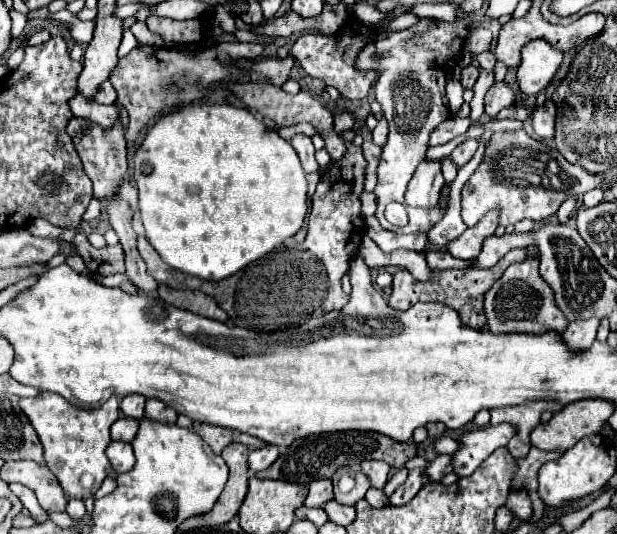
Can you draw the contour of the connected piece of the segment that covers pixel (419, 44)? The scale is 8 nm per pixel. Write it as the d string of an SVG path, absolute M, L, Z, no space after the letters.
M429 19L419 21L415 27L409 27L405 31L395 31L387 39L373 41L365 51L361 51L361 57L357 57L357 65L361 69L371 69L371 63L377 63L377 71L381 73L377 83L375 83L375 99L381 105L387 121L389 121L389 135L387 143L383 145L381 153L381 163L377 167L377 187L373 193L377 195L377 211L375 217L379 223L395 233L427 233L435 223L443 219L443 215L449 209L449 185L441 189L441 201L437 207L431 209L421 209L421 207L409 207L409 217L411 223L401 227L397 231L395 225L389 225L385 219L385 205L391 201L405 203L405 189L407 183L411 181L417 165L425 159L427 153L427 143L431 131L449 119L449 107L447 107L447 97L445 97L445 75L449 69L449 63L437 63L437 59L443 55L443 47L449 47L455 37L465 39L467 33L473 29L473 23L467 19L459 19L455 23L439 21L439 25L433 25Z

